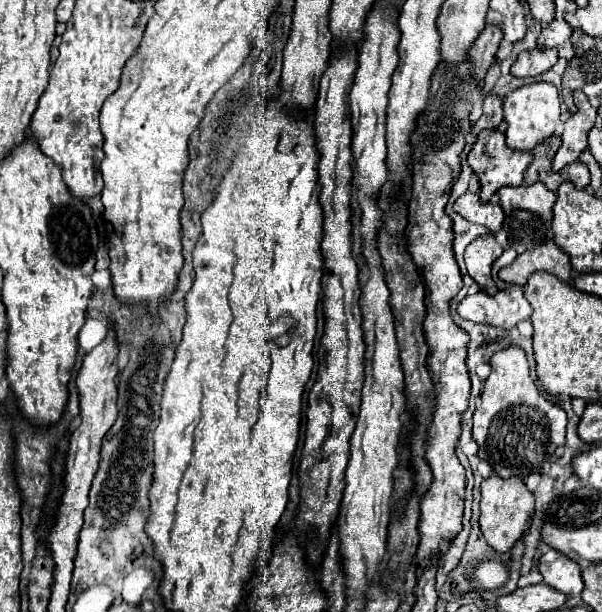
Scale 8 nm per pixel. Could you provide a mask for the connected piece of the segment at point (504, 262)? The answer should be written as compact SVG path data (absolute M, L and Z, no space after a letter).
M505 249L503 255L493 263L493 271L499 271L503 267L509 267L515 261L515 257L517 257L517 251L515 249Z

